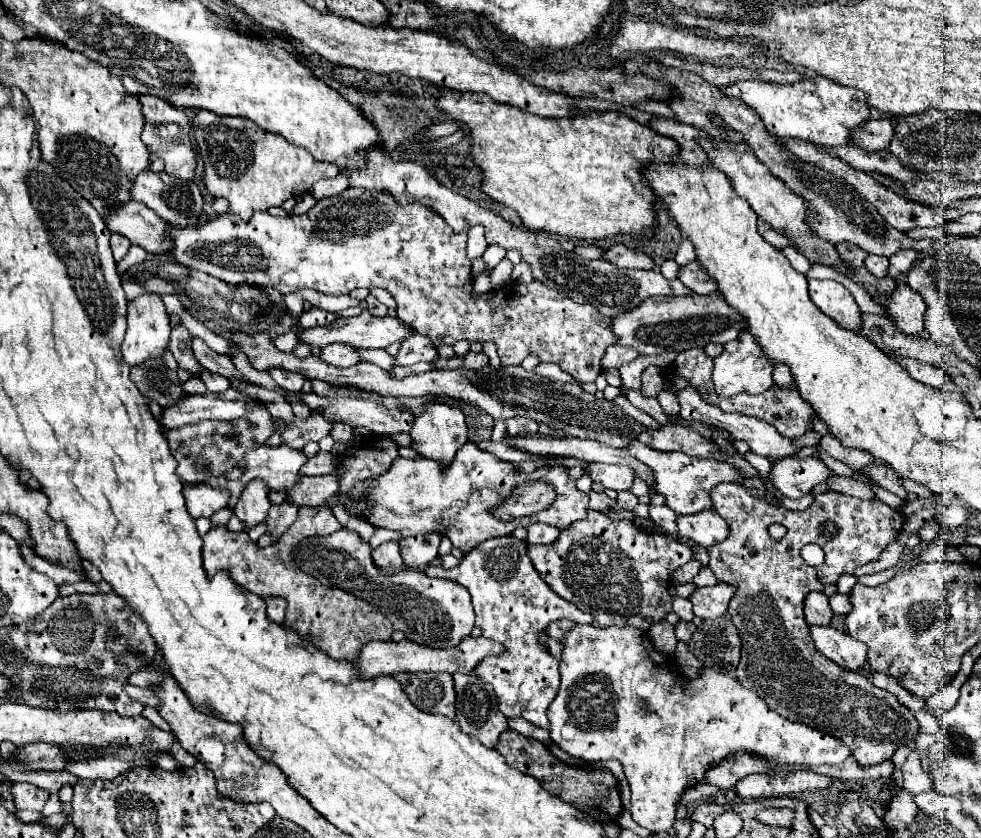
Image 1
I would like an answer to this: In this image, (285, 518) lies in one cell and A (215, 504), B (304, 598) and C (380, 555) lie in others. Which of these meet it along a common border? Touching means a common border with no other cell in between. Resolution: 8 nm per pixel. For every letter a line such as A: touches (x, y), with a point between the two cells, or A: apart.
A: apart
B: touches (291, 526)
C: apart

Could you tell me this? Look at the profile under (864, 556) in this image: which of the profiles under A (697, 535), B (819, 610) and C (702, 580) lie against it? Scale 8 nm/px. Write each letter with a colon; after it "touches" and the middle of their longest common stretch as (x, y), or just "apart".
A: touches (727, 525)
B: touches (803, 605)
C: touches (713, 573)

